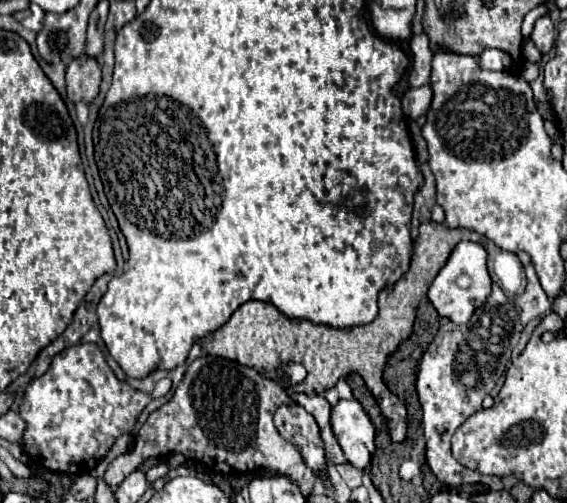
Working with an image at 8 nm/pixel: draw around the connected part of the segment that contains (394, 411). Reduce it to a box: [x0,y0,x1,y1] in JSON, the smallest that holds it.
[202,222,498,442]

